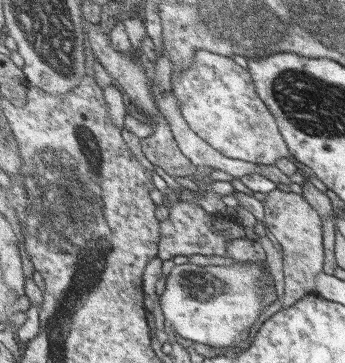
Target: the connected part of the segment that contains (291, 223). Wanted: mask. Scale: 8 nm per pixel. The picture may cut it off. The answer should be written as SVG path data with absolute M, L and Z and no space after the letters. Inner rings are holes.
M273 189L265 194L262 223L281 247L283 272L283 296L281 307L286 308L315 289L314 276L323 270L323 237L317 212L301 195Z

